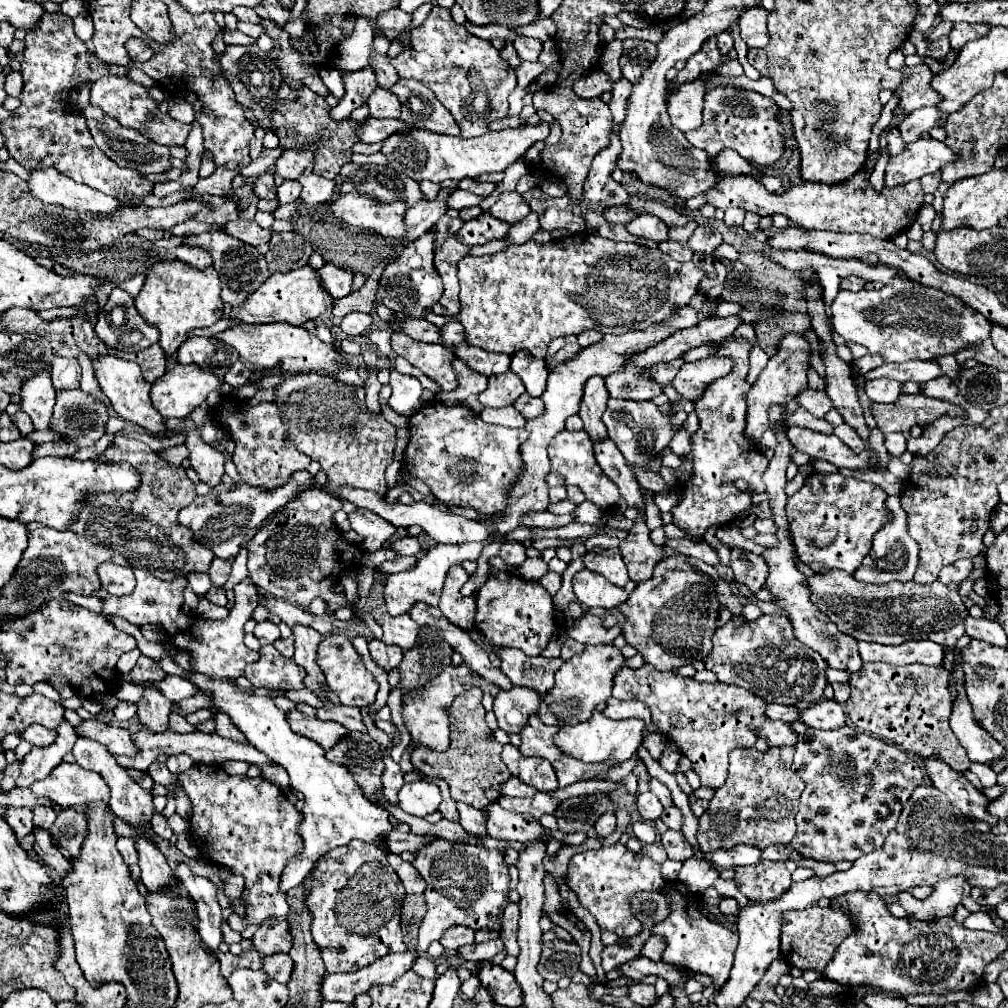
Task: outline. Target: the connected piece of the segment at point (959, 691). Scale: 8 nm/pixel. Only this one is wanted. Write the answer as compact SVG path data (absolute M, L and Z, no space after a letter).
M954 650L954 668L950 672L950 682L956 688L956 704L952 708L952 716L950 716L950 728L956 734L956 738L960 740L960 744L964 746L964 750L968 752L968 758L972 762L980 762L980 764L988 764L990 760L998 758L1004 748L998 744L998 740L994 740L974 718L972 714L972 704L964 692L964 662L962 662L962 652Z

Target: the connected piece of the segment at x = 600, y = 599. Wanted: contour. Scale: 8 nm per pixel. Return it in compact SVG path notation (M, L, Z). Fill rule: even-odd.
M582 570L574 576L574 594L588 608L616 608L628 600L628 592L624 588L590 570Z

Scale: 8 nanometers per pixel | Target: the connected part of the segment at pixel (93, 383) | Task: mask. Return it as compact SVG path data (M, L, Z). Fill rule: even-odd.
M80 354L77 359L82 369L80 389L87 394L94 394L101 391L100 386L95 378L90 359L85 354Z

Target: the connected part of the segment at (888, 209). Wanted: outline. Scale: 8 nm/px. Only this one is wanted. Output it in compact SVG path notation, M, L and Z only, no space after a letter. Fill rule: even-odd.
M880 152L868 154L868 160L860 172L852 176L852 180L844 180L840 184L822 184L822 182L802 182L798 186L792 186L784 194L772 194L764 188L762 182L758 182L752 176L744 174L724 174L720 180L704 192L706 202L714 208L728 210L732 206L738 206L746 212L756 212L758 216L772 216L772 214L784 214L794 222L796 226L804 230L832 230L832 232L866 232L882 240L890 240L896 234L906 232L920 208L924 206L924 190L920 180L912 180L894 188L884 188L882 192L876 192L870 182L870 174L874 172L876 160L880 158Z

